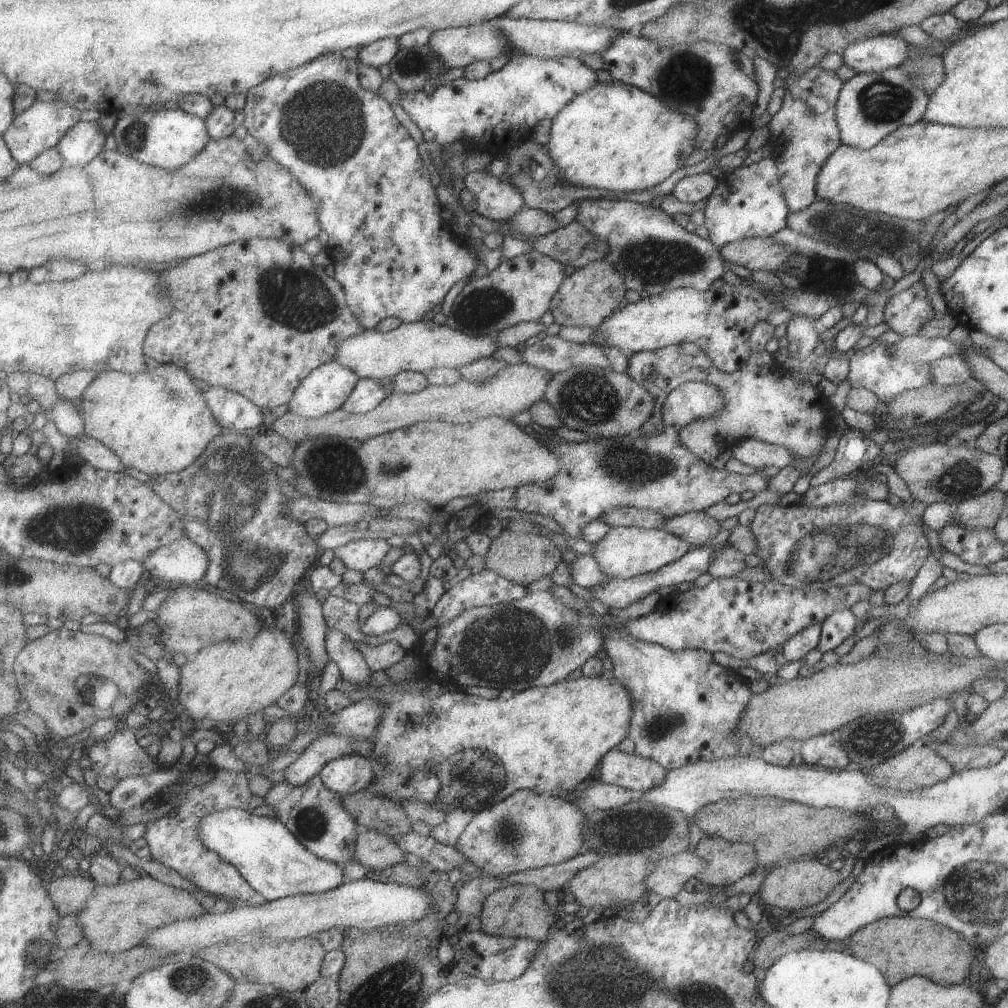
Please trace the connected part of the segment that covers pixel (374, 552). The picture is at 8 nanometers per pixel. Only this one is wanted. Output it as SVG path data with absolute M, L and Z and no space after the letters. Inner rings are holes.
M363 539L337 548L336 557L342 560L346 568L363 573L373 566L383 568L391 547L385 539Z

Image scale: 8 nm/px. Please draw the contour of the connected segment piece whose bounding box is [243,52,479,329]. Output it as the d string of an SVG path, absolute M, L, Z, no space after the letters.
M331 52L319 56L310 63L302 64L283 74L268 77L265 82L250 88L247 92L244 110L244 123L248 136L253 136L259 142L263 142L269 149L270 156L279 161L305 186L310 190L311 196L319 198L323 202L319 206L319 220L322 229L328 233L328 242L326 245L327 254L335 268L335 277L343 285L346 292L347 304L349 308L358 317L359 322L365 329L377 328L383 320L395 317L401 319L403 323L414 323L423 320L427 312L438 309L449 290L465 280L473 277L475 268L477 268L477 254L466 239L458 237L452 228L448 227L448 220L442 217L444 210L441 206L441 200L437 198L437 190L431 182L431 175L434 171L423 164L421 152L419 152L419 143L413 140L413 136L407 132L407 128L397 120L397 114L391 108L391 104L384 98L381 98L377 92L367 90L362 83L361 73L359 72L358 59L345 59L341 52Z

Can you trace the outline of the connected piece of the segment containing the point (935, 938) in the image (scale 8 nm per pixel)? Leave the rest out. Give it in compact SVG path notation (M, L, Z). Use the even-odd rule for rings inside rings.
M911 916L883 917L846 938L846 951L874 964L892 987L910 976L922 976L943 986L960 985L971 964L971 950L960 934L931 920Z

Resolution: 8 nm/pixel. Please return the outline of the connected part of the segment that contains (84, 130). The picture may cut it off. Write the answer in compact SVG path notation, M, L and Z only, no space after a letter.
M79 121L58 144L61 156L71 166L87 166L103 152L107 134L98 121Z

